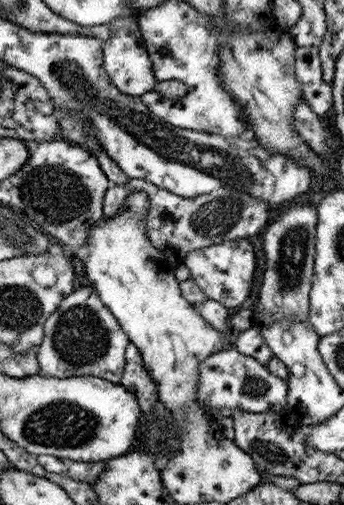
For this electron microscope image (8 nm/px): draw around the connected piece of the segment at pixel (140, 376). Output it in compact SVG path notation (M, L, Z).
M128 343L124 352L124 370L120 378L120 385L134 393L139 402L141 414L149 415L154 401L157 400L156 385L150 373L142 365L142 355L136 345Z

